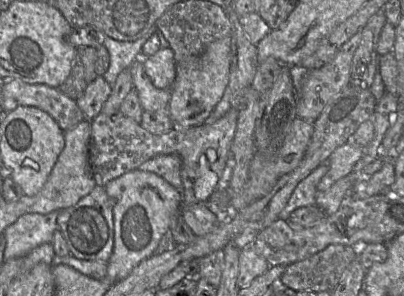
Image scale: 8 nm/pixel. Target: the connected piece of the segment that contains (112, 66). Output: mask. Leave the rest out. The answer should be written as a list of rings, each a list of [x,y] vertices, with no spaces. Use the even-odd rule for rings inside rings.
[[[157,28],[151,29],[136,41],[118,41],[108,36],[105,37],[103,45],[109,52],[110,63],[103,77],[112,87],[121,71],[129,68],[136,59],[142,58],[142,47],[154,34],[158,36],[161,48],[170,48],[169,42]]]

